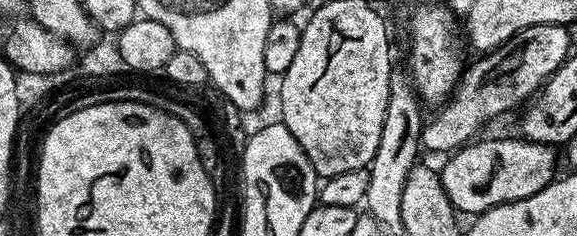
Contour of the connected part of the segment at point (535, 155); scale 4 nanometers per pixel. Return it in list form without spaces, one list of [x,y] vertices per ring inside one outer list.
[[[487,138],[484,142],[472,140],[466,146],[459,147],[446,159],[439,170],[439,179],[460,215],[478,216],[486,210],[497,208],[517,200],[525,200],[541,188],[555,181],[561,158],[556,147],[540,142],[531,142],[528,138]]]

